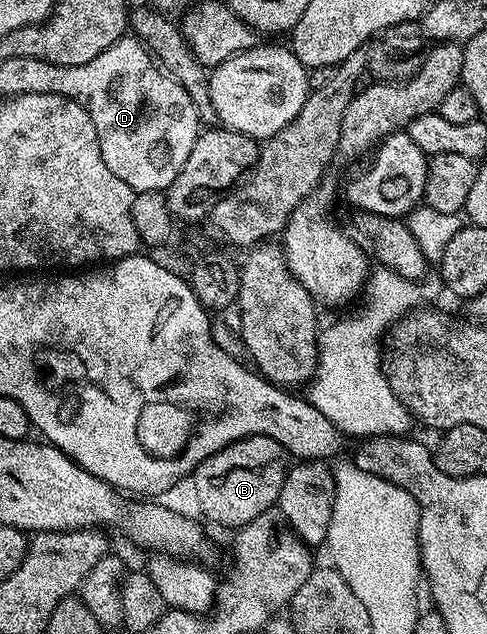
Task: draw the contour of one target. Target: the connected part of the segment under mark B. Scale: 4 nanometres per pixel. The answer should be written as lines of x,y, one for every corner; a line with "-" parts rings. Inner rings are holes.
248,436
228,444
223,450
211,454
211,458
203,461
193,471
191,483
193,483
193,496
197,499
197,508
213,524
222,524
225,528
236,530
247,522
259,518
259,514
270,511
277,504
279,494
283,490
285,473
291,467
290,457
283,446
275,442
275,438
266,436

